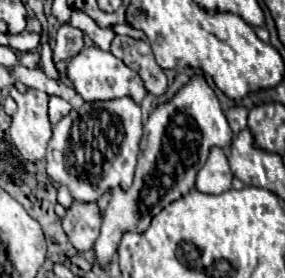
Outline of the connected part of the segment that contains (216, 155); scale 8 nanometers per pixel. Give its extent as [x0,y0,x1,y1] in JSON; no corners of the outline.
[196,146,232,192]

